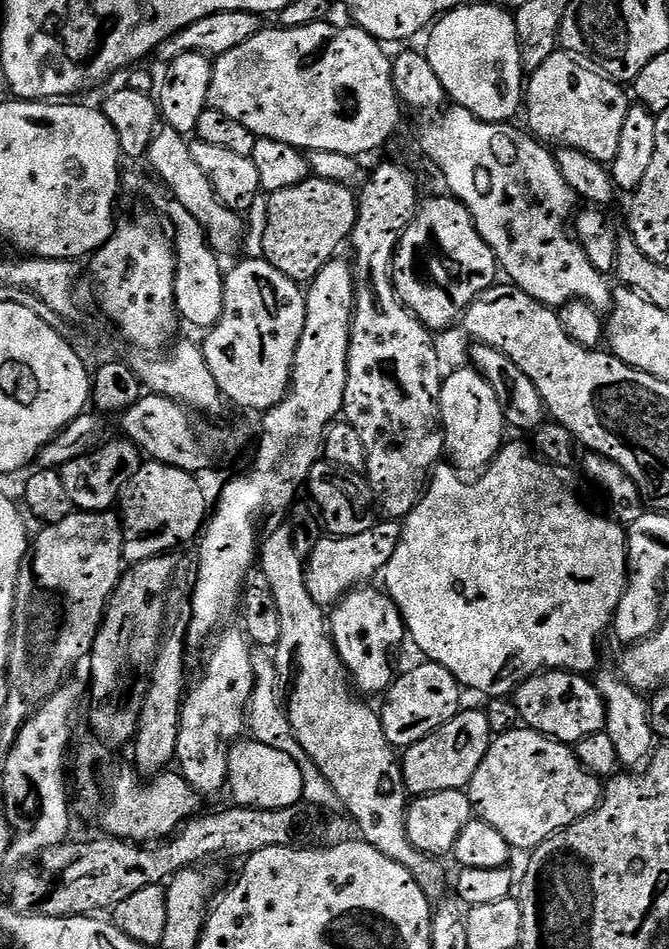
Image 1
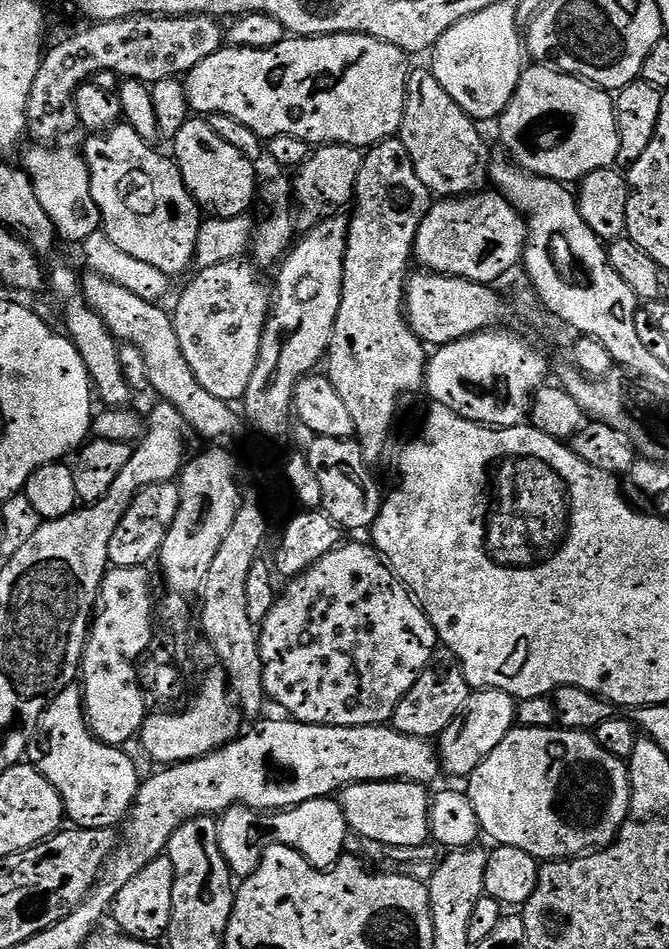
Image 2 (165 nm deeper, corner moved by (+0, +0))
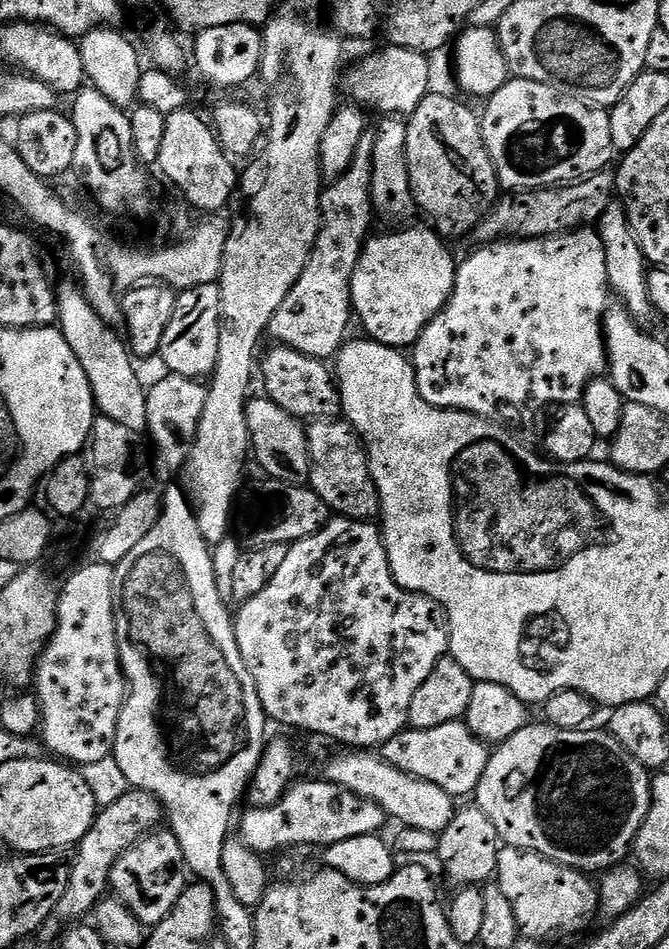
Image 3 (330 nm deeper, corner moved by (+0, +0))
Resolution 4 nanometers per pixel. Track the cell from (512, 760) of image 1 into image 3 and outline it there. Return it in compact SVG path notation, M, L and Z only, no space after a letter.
M529 722L524 725L518 734L511 736L504 741L489 755L488 765L478 782L474 793L474 803L483 810L486 818L494 822L494 830L498 830L501 841L507 847L520 848L523 852L536 852L539 856L544 856L547 860L553 860L556 864L564 864L568 868L575 868L585 874L596 874L601 870L611 870L621 863L620 860L625 855L631 853L632 843L636 840L638 830L650 810L652 801L652 781L649 769L643 768L617 740L612 737L611 731L592 732L593 730L562 730L555 728L553 724L547 722Z

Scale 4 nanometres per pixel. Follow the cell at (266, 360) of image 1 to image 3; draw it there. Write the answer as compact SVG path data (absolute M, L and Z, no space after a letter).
M219 283L200 285L181 291L176 298L174 318L166 326L158 360L165 364L173 376L208 378L218 362L218 338L220 337L220 286Z

